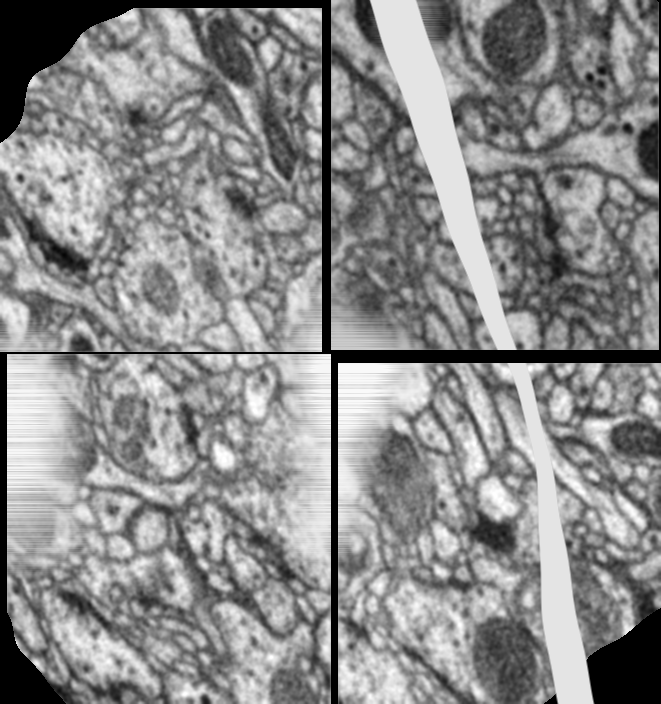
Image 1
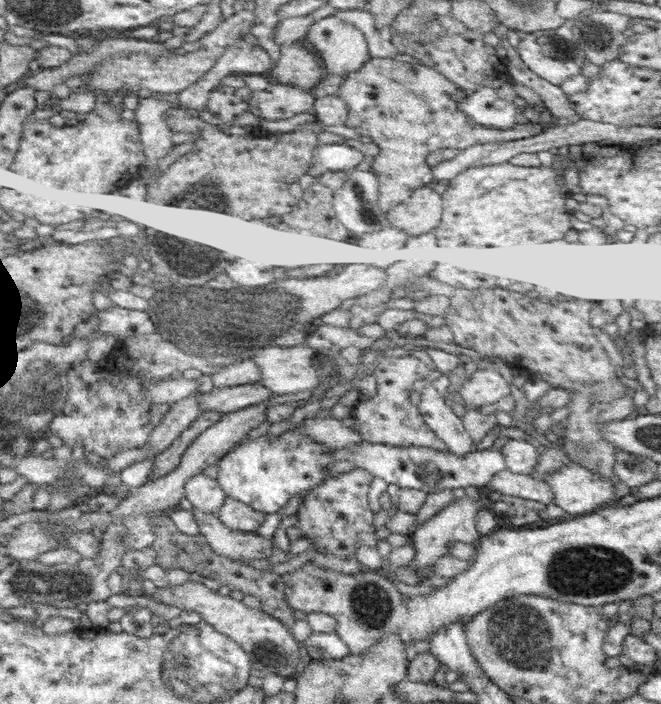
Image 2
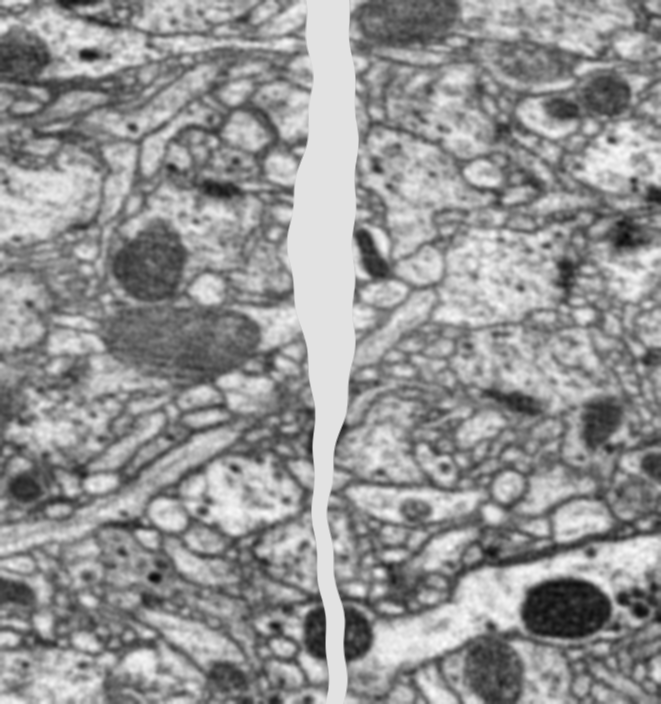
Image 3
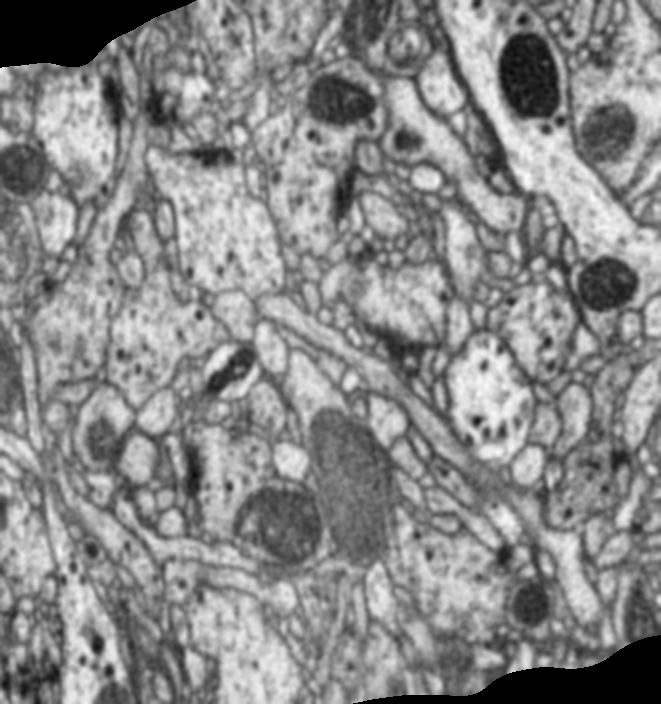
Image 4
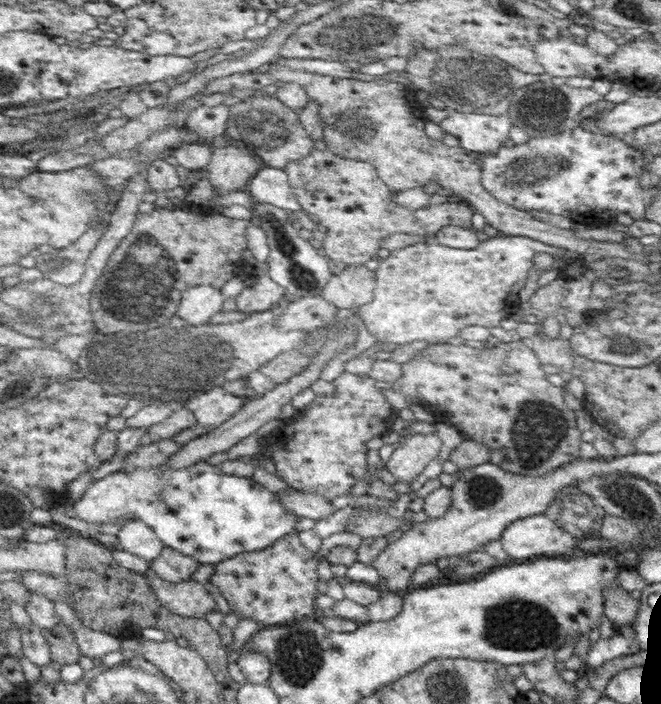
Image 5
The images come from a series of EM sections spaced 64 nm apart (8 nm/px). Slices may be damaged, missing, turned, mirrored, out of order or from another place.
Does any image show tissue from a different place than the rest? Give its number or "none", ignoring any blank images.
none

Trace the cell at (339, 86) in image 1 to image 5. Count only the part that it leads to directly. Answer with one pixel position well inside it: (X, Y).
(540, 537)

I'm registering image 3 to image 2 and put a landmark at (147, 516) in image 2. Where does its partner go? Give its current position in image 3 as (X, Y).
(103, 528)

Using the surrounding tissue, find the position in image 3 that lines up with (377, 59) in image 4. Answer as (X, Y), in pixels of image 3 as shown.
(633, 466)

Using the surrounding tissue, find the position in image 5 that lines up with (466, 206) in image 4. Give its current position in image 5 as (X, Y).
(407, 535)

